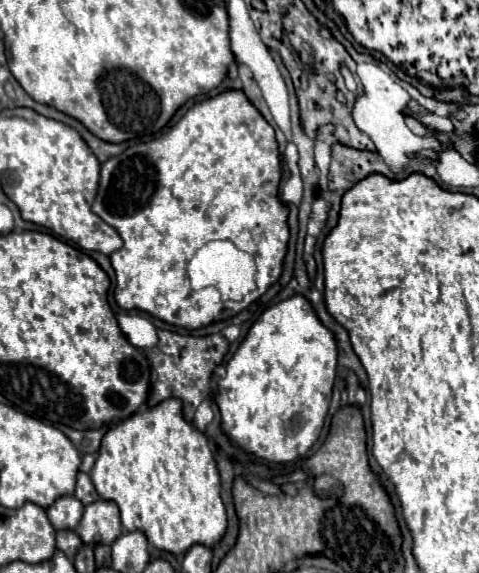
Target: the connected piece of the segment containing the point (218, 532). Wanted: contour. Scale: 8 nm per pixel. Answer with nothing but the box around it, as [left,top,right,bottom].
[91,398,227,554]

